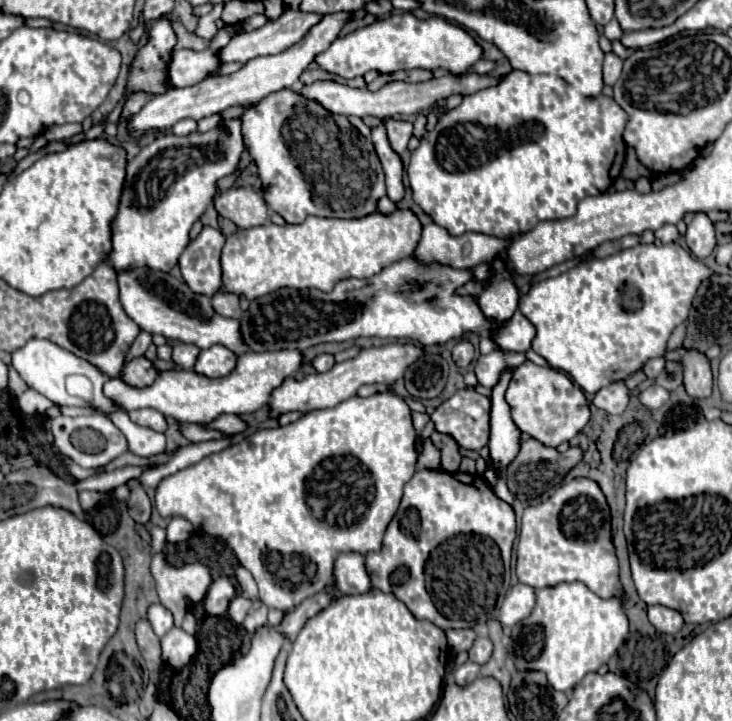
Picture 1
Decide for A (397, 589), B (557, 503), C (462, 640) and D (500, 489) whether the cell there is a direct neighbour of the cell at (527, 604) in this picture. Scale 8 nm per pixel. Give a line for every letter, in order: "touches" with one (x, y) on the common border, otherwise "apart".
A: touches (503, 595)
B: touches (526, 583)
C: apart
D: apart

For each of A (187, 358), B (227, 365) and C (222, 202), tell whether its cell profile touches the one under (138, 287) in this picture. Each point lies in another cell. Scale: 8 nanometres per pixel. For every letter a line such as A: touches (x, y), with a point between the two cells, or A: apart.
A: touches (187, 342)
B: touches (221, 345)
C: apart

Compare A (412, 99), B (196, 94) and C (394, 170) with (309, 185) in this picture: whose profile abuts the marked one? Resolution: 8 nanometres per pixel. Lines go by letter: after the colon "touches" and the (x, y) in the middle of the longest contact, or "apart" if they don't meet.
A: touches (308, 98)
B: touches (269, 94)
C: touches (380, 164)

